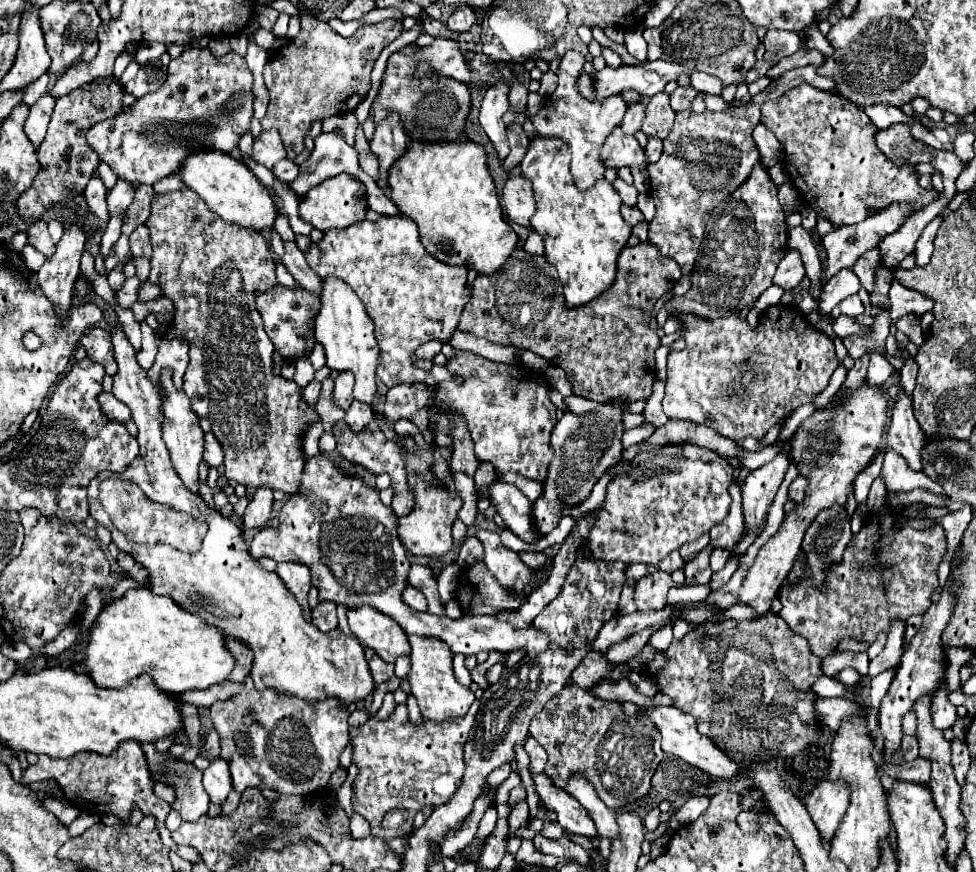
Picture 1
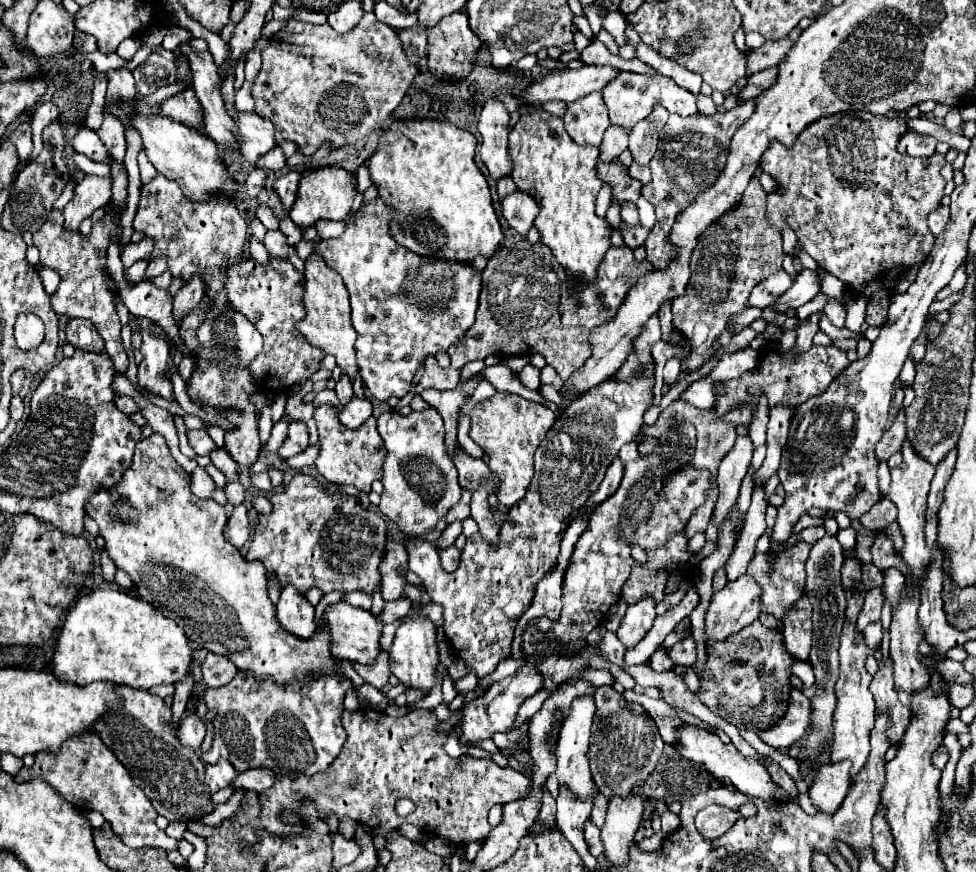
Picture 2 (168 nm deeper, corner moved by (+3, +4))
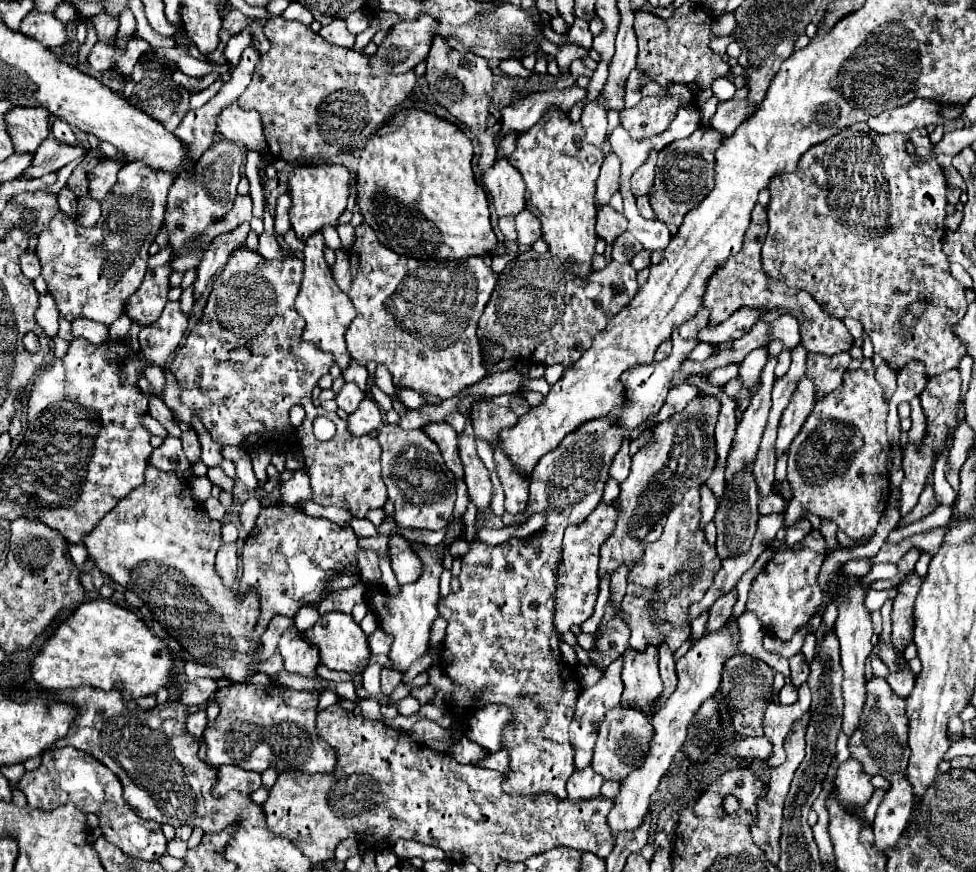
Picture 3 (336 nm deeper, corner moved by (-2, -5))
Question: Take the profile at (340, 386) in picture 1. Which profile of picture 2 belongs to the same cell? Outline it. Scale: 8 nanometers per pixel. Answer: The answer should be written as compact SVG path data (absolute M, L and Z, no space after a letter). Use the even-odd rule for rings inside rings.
M342 375L340 377L340 381L336 383L336 395L338 395L338 399L340 399L340 403L342 405L346 405L352 397L354 397L354 391L352 391L352 381L350 381L350 377L348 375Z

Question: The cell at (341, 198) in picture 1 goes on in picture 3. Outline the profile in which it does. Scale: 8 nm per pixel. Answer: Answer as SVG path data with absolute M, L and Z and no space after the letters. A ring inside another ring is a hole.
M339 164L301 166L291 172L289 192L293 198L293 208L289 210L289 216L291 216L291 226L299 240L307 240L311 234L319 232L325 226L337 226L337 220L347 208L349 180L351 180L349 170Z

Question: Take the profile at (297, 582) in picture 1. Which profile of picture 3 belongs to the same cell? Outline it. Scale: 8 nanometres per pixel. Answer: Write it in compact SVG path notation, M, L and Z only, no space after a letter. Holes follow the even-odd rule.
M287 628L279 640L279 652L285 658L285 670L297 672L313 678L315 666L319 664L319 650L311 648L303 636L299 636L297 628Z

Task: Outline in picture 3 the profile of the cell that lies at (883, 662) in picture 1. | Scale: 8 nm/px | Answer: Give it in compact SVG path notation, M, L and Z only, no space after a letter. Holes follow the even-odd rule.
M875 564L867 576L869 578L895 578L897 564Z

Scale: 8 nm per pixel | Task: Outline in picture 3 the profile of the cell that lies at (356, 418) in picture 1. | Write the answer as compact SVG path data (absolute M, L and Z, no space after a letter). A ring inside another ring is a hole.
M365 396L363 402L359 404L359 408L353 414L349 414L349 418L347 418L347 426L353 436L365 436L367 432L379 430L381 422L383 422L381 410L379 410L377 402L369 396Z

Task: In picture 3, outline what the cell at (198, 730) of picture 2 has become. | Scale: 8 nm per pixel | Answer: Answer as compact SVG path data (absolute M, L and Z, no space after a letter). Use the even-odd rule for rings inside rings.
M197 710L197 712L189 714L189 718L187 718L187 730L189 730L193 736L201 738L203 732L205 732L205 726L207 726L205 710Z

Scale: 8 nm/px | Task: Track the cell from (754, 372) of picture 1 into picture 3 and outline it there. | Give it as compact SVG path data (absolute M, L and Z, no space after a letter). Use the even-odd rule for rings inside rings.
M839 352L835 356L823 356L823 354L809 356L807 378L817 386L815 400L821 400L825 394L833 392L843 384L843 374L849 362L851 362L849 352Z

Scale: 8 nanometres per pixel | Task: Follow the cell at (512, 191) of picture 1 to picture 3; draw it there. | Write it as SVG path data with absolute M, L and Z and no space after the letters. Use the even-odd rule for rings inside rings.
M523 210L519 212L519 216L515 216L515 224L517 224L517 242L523 246L531 246L535 240L541 238L541 220L531 212L531 210Z

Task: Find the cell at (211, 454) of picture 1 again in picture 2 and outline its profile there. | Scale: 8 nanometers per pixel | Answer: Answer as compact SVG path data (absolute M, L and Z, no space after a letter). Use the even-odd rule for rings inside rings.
M188 431L188 443L196 451L196 455L208 455L216 449L210 435L204 431Z

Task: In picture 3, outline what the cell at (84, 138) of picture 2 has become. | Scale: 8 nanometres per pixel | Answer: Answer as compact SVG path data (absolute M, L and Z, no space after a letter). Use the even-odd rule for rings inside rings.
M49 136L47 140L43 140L39 150L35 152L33 164L25 170L23 178L31 180L31 178L41 178L41 176L45 176L49 172L57 172L63 166L67 166L69 162L73 162L77 158L83 158L85 154L87 154L85 148L69 146L69 144L57 142L55 138Z

